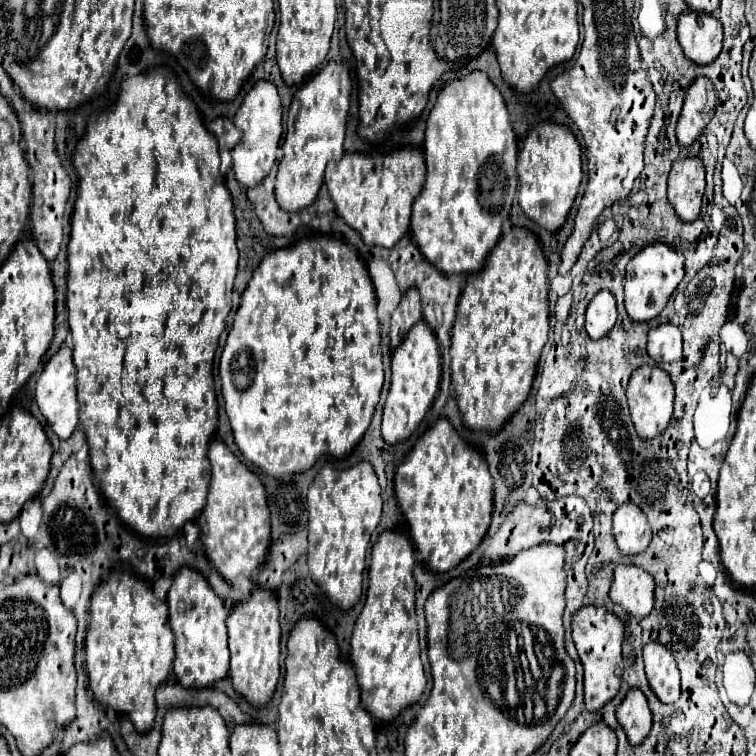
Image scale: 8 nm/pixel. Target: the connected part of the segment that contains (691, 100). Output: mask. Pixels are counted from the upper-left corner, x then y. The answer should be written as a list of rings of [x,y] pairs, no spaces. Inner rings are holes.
[[[707,76],[695,78],[685,94],[683,110],[677,122],[679,144],[689,146],[707,128],[717,106],[717,90]]]

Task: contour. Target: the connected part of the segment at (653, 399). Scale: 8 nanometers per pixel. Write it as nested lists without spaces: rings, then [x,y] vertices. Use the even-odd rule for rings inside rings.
[[[641,366],[631,374],[629,386],[627,386],[627,400],[631,408],[631,418],[635,422],[635,430],[639,436],[659,436],[667,428],[673,414],[673,398],[675,398],[673,382],[663,368]]]

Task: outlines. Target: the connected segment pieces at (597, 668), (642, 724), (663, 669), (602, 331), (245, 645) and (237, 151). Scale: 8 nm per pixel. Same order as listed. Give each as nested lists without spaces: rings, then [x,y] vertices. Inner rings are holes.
[[[583,606],[577,610],[571,622],[571,636],[581,658],[585,670],[585,708],[595,712],[603,704],[607,704],[621,686],[623,674],[623,658],[621,658],[621,644],[623,644],[623,622],[605,606]]]
[[[631,688],[625,700],[617,706],[617,720],[623,726],[631,744],[641,744],[651,728],[651,710],[639,688]]]
[[[647,642],[643,646],[643,658],[645,658],[645,672],[649,678],[649,684],[657,698],[663,704],[675,704],[679,700],[679,668],[669,648],[665,648],[661,642]]]
[[[599,290],[587,306],[585,314],[585,330],[591,340],[603,338],[617,320],[617,304],[615,296],[609,290]]]
[[[257,588],[247,602],[235,604],[229,618],[229,650],[231,650],[231,682],[233,690],[241,694],[257,710],[267,706],[273,698],[279,680],[279,658],[281,658],[281,626],[279,626],[279,604],[273,592]]]
[[[259,80],[247,94],[245,100],[235,114],[235,126],[241,130],[241,138],[231,150],[233,170],[239,186],[253,188],[257,186],[271,170],[275,162],[275,154],[283,136],[283,118],[281,118],[281,102],[277,96],[277,88],[273,82]]]

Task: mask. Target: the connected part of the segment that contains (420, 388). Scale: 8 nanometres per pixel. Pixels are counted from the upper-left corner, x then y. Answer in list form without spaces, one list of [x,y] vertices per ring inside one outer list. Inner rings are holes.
[[[421,320],[417,328],[409,330],[409,336],[405,336],[401,348],[397,348],[397,352],[393,352],[391,356],[391,388],[383,408],[383,426],[381,426],[381,436],[387,444],[407,440],[415,432],[415,428],[421,424],[429,406],[435,400],[439,382],[441,382],[441,356],[437,350],[437,340],[433,336],[433,330]]]

